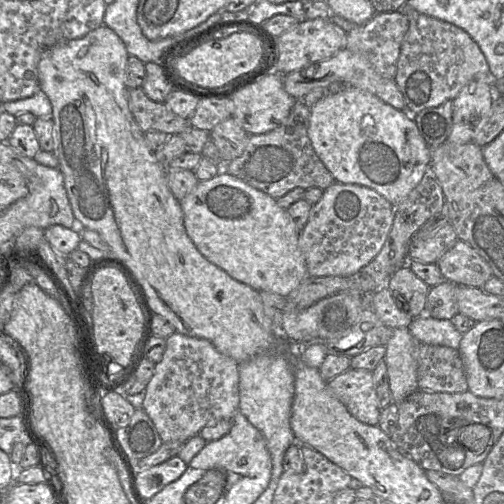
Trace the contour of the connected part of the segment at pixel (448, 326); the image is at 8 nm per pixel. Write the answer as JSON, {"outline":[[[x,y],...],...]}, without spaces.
{"outline":[[[430,316],[414,318],[407,328],[418,342],[429,345],[458,349],[463,338],[451,320],[439,320]]]}

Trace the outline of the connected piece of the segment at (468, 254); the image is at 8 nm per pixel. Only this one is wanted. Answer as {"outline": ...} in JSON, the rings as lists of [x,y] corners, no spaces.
{"outline":[[[458,240],[437,262],[445,280],[482,288],[493,276],[489,264],[467,243]]]}

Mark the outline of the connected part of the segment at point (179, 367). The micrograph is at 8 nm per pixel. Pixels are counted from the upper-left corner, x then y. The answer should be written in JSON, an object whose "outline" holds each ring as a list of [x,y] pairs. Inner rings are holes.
{"outline":[[[174,331],[166,339],[166,349],[162,360],[155,364],[154,375],[145,388],[142,409],[155,425],[163,442],[186,442],[198,435],[211,420],[230,419],[239,411],[238,363],[220,353],[211,342],[189,337]]]}

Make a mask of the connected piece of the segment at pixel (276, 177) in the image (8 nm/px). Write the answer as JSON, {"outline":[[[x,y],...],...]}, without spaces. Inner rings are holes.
{"outline":[[[303,99],[296,100],[284,124],[265,134],[250,135],[243,153],[223,163],[222,170],[274,199],[295,188],[327,189],[335,180],[313,149],[308,137],[309,119],[310,108]]]}

